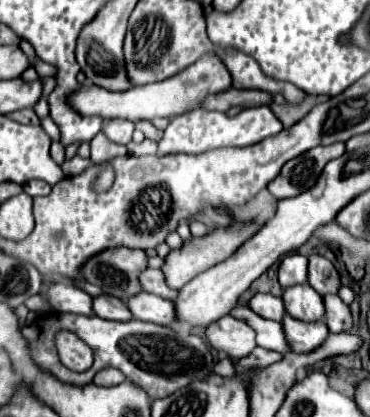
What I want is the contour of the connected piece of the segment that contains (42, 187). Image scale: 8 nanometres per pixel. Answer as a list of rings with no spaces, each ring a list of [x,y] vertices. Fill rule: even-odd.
[[[29,181],[29,183],[23,187],[23,191],[25,191],[27,195],[31,195],[31,197],[37,197],[37,195],[49,195],[49,193],[51,193],[51,187],[49,187],[47,183],[43,183],[43,181]]]

